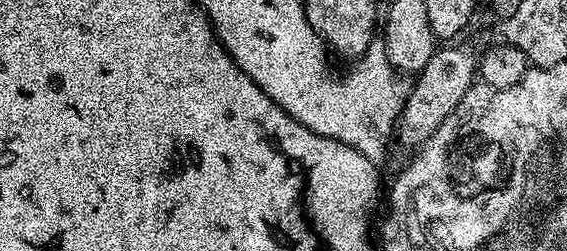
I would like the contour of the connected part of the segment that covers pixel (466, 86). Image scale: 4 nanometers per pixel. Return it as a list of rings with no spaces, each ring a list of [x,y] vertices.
[[[452,46],[437,47],[436,51],[432,53],[430,62],[426,62],[426,66],[415,77],[416,84],[414,80],[408,96],[404,100],[404,108],[400,111],[398,121],[398,140],[401,140],[409,150],[415,150],[428,141],[434,134],[434,130],[438,130],[441,122],[454,110],[454,106],[458,106],[458,102],[462,102],[466,90],[470,90],[474,83],[474,56],[472,60],[471,54],[466,49],[448,47]]]

